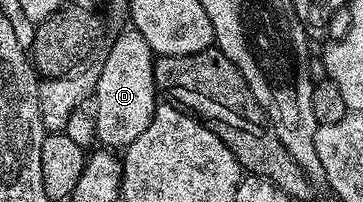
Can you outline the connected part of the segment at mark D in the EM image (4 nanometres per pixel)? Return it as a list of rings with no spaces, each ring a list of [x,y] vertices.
[[[127,28],[108,48],[103,67],[95,78],[95,94],[93,90],[95,136],[100,147],[115,152],[126,151],[127,146],[133,144],[133,140],[137,140],[145,128],[149,128],[157,105],[155,60],[156,55],[149,44],[133,28]]]

